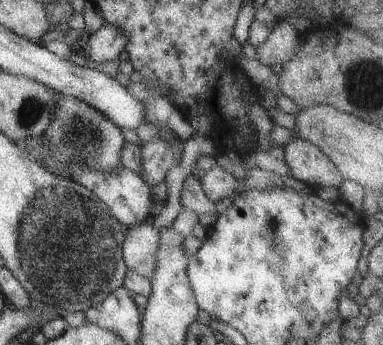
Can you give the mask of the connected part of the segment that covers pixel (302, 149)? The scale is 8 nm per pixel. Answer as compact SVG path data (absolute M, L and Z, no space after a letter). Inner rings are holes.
M292 137L284 147L284 159L289 165L291 178L302 183L339 189L345 181L335 163L309 141Z

